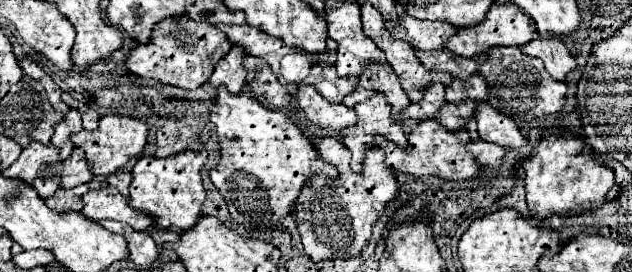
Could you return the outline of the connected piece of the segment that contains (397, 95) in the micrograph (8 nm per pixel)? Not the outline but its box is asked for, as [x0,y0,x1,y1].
[345,63,411,121]

